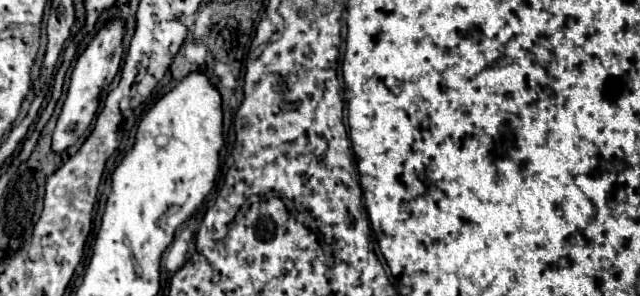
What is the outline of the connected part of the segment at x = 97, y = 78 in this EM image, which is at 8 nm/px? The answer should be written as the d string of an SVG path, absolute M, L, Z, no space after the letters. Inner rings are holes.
M121 18L107 20L105 26L91 38L87 48L77 58L77 64L75 64L73 74L71 74L67 98L63 102L63 110L59 114L59 120L57 120L57 126L53 132L53 150L55 152L63 152L71 144L75 144L83 136L83 132L89 128L91 120L95 118L97 108L99 108L101 90L107 88L113 82L115 74L119 72L125 32L127 32L127 28L125 28L125 22Z

